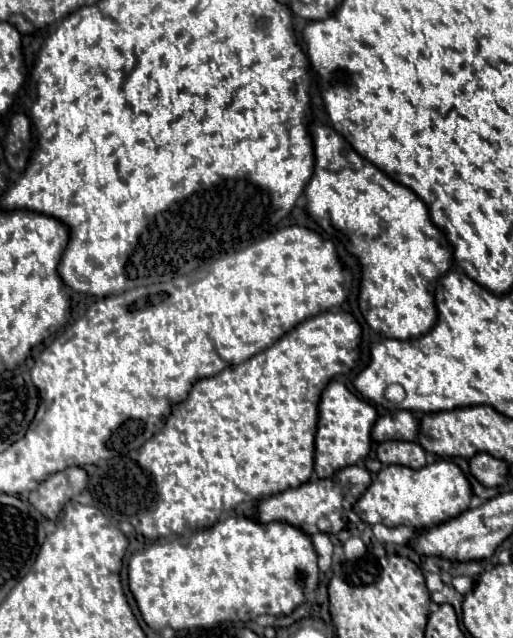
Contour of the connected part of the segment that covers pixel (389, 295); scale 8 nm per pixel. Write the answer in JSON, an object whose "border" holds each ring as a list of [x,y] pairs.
{"border":[[[312,127],[314,147],[316,147],[316,171],[306,187],[308,197],[308,211],[312,219],[328,233],[332,235],[332,229],[336,233],[342,233],[350,239],[350,253],[356,255],[362,263],[362,283],[360,283],[360,311],[372,331],[394,337],[398,341],[418,339],[426,335],[438,317],[434,293],[436,293],[436,281],[446,275],[454,265],[454,249],[448,243],[444,231],[436,227],[430,219],[430,211],[426,203],[408,187],[402,183],[396,183],[390,179],[384,171],[380,171],[370,161],[362,159],[352,145],[338,135],[332,127]]]}

